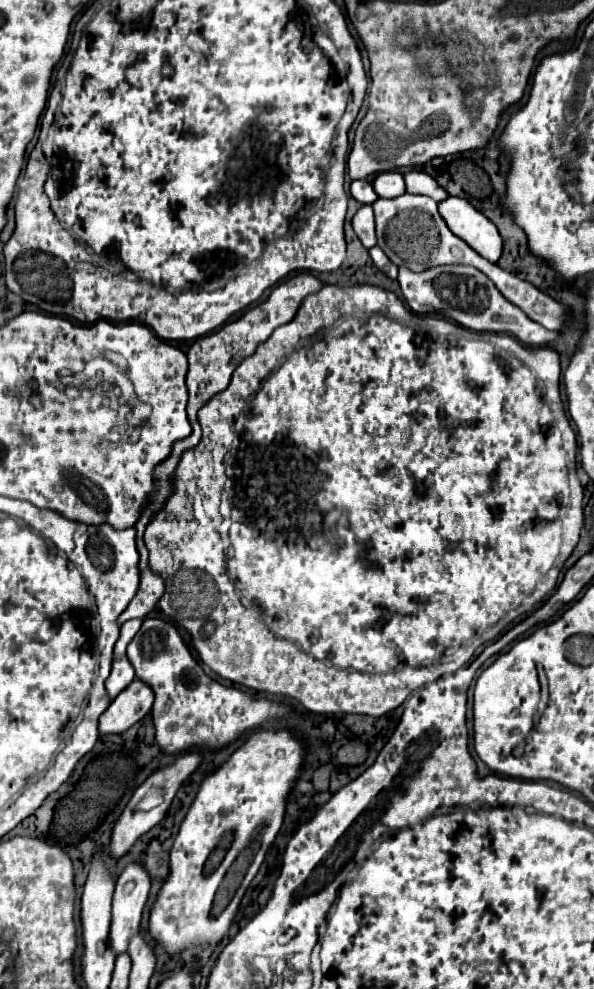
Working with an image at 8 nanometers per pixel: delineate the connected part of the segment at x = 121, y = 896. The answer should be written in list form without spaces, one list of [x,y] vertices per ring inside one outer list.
[[[130,863],[120,873],[114,903],[112,903],[112,927],[110,927],[110,945],[116,953],[128,949],[128,941],[134,931],[140,927],[142,911],[146,907],[150,893],[150,875],[144,865]]]

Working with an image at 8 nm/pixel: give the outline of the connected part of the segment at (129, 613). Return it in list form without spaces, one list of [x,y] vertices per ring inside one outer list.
[[[140,543],[140,549],[142,549],[142,557],[140,557],[140,587],[138,587],[138,593],[136,597],[130,601],[128,609],[120,615],[120,623],[126,623],[130,619],[136,619],[136,617],[146,617],[154,607],[156,603],[160,601],[160,597],[164,595],[164,581],[158,573],[154,573],[148,565],[148,553],[144,555],[144,545]]]

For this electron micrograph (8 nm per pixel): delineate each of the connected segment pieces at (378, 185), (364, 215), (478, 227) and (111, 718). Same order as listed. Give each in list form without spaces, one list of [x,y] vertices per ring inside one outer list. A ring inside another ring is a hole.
[[[386,171],[386,173],[376,175],[374,189],[376,189],[378,197],[384,197],[384,199],[394,199],[396,195],[404,195],[406,193],[404,179],[396,171]]]
[[[364,205],[358,209],[358,213],[352,219],[352,227],[362,241],[366,249],[372,249],[376,245],[376,235],[374,235],[374,211],[370,205]]]
[[[448,197],[446,201],[438,203],[438,207],[454,235],[466,241],[484,259],[498,263],[502,255],[502,237],[490,219],[460,197]]]
[[[134,679],[100,715],[100,733],[124,733],[144,719],[152,709],[154,691],[140,679]]]

